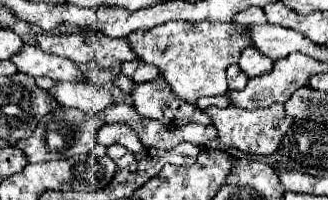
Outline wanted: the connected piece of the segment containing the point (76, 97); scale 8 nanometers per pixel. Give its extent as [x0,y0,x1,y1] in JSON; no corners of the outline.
[50,83,114,113]

